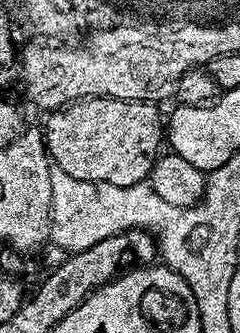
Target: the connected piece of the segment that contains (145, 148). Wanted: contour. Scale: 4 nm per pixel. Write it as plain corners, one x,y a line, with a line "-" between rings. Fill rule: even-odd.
87,98
52,111
43,125
52,165
75,180
134,186
152,175
163,147
163,116
152,102

